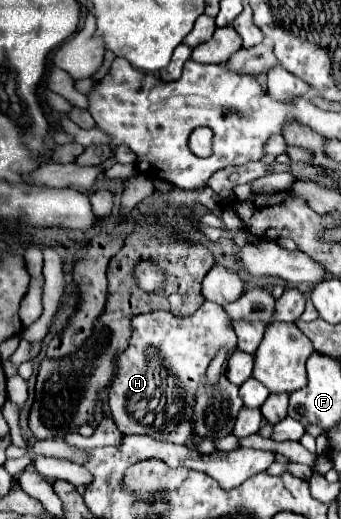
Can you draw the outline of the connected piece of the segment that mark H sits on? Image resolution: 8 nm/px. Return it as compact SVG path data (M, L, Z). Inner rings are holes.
M204 301L190 317L176 317L170 311L150 311L132 319L132 337L128 347L116 355L116 375L110 385L110 411L116 427L124 435L150 435L162 441L186 443L192 437L194 399L200 379L220 347L232 351L236 347L236 333L228 323L228 315L220 305Z

